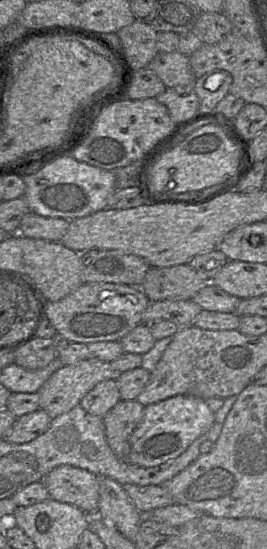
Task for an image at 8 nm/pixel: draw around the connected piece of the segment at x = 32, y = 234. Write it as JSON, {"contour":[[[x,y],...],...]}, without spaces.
{"contour":[[[30,211],[20,222],[19,234],[28,238],[61,241],[69,226],[67,219],[44,217]]]}

